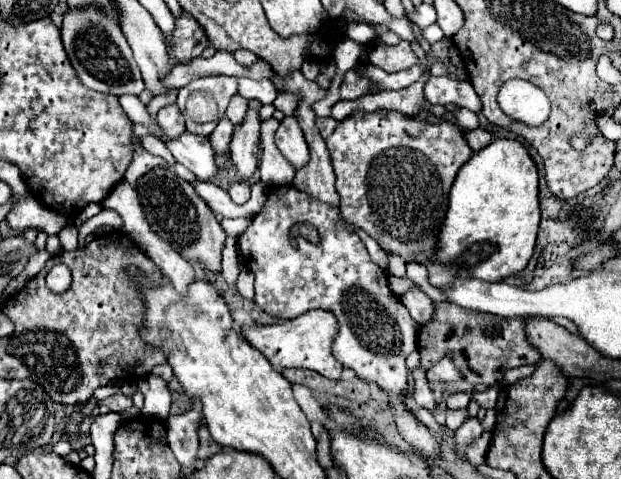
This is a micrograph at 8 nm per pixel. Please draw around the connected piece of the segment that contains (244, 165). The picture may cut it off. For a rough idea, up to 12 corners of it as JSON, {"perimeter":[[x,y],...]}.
{"perimeter":[[248,108],[230,142],[242,180],[258,166],[260,114]]}

